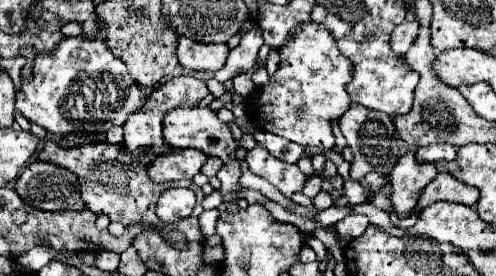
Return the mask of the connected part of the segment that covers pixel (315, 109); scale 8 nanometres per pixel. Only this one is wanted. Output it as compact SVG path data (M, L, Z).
M302 24L296 28L294 38L280 46L280 68L270 78L270 84L252 92L248 98L248 114L254 122L300 146L332 148L334 134L330 130L330 120L340 118L348 106L350 98L346 94L346 84L352 80L352 62L342 56L334 38L326 28L318 24Z

